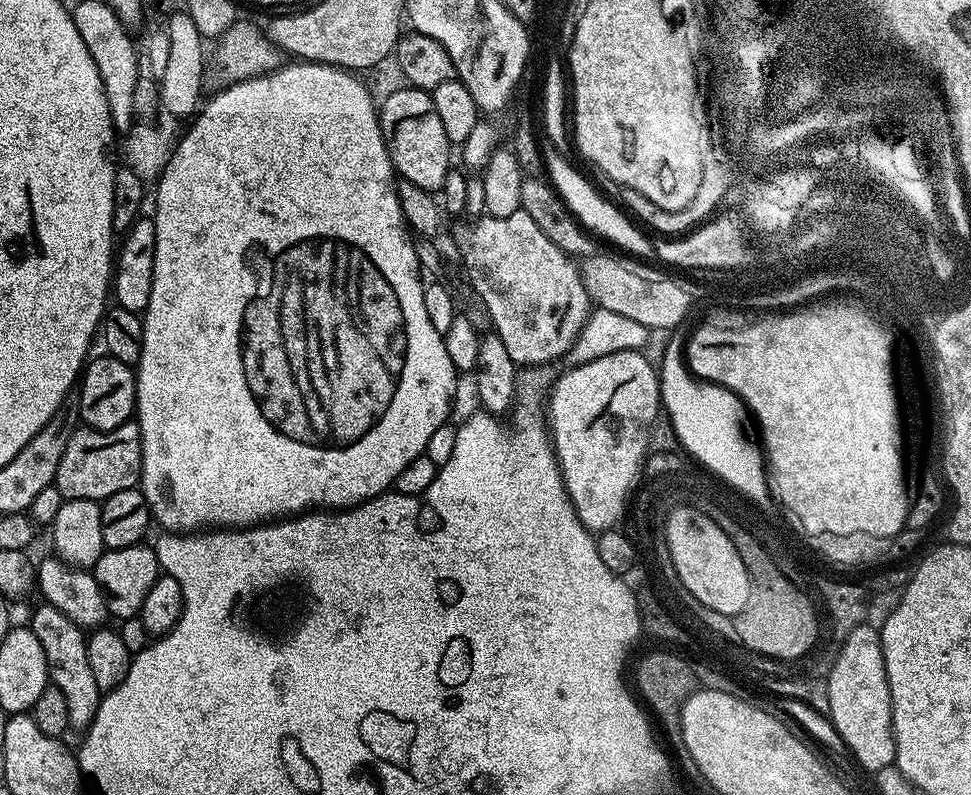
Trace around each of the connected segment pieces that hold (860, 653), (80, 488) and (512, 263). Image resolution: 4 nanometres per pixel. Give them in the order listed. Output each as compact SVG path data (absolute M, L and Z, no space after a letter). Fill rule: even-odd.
M868 622L858 624L846 638L837 654L832 671L827 673L830 700L830 717L836 727L837 734L843 740L843 747L852 751L852 756L865 768L869 774L875 774L883 768L893 767L896 763L896 735L892 729L892 699L890 698L890 686L886 678L886 666L884 665L884 651L880 641L879 631L873 629Z
M129 422L109 432L99 432L87 426L77 428L76 433L58 462L58 474L54 487L65 500L95 500L103 502L118 494L118 490L130 490L140 483L142 470L142 446L140 425Z
M521 210L501 220L493 219L488 226L490 243L464 244L463 252L468 252L468 262L462 268L492 319L491 327L500 335L517 366L546 364L558 356L566 356L572 345L577 343L576 336L587 322L590 311L590 301L579 267L573 257L554 246L554 242L550 242L550 238L538 230L538 222L534 222L528 212Z

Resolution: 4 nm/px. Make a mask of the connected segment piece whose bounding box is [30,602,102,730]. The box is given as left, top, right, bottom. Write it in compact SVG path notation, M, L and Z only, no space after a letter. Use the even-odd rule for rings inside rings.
M40 602L40 605L32 612L30 627L34 638L42 646L42 654L46 654L46 666L48 678L66 694L66 710L70 710L69 725L73 729L87 730L96 717L96 711L102 699L102 693L98 682L94 682L94 674L90 671L90 658L86 658L88 641L85 629L79 628L62 610L55 608L53 604Z

